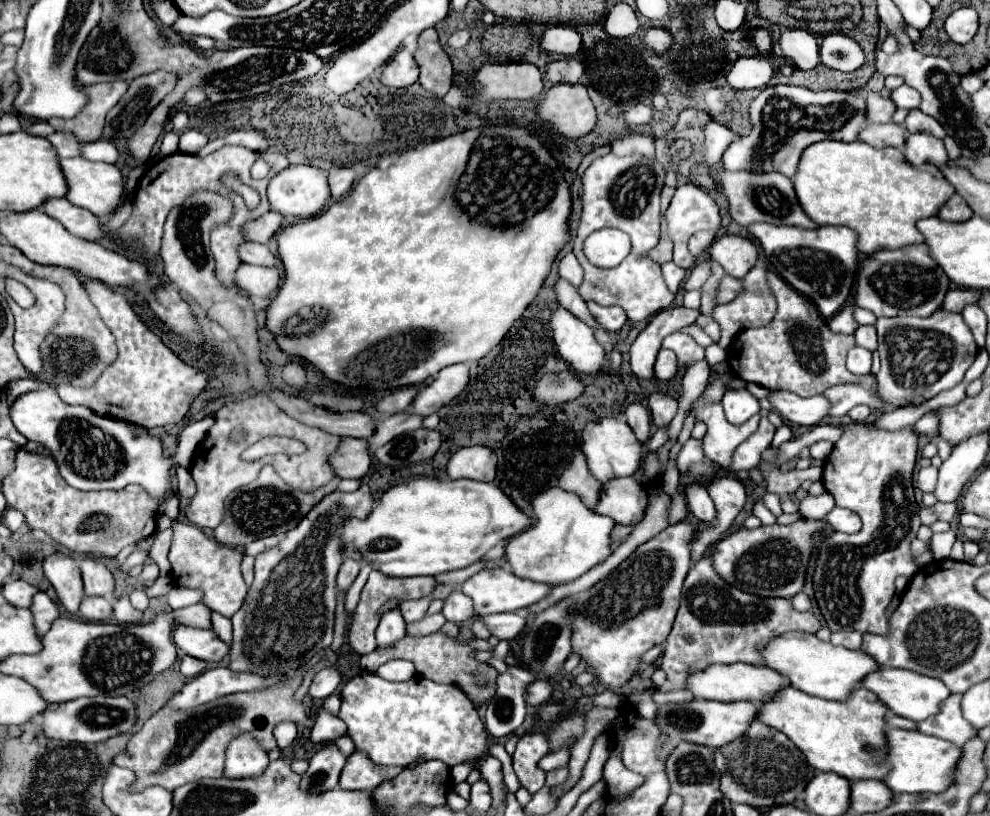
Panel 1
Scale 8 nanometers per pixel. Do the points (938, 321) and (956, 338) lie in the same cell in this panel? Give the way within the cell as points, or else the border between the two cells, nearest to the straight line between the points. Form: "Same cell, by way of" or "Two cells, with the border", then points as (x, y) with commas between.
Same cell, by way of (959, 324)

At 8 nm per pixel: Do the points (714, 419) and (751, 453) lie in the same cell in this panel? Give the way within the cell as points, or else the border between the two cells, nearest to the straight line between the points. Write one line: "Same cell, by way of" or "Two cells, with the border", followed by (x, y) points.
Two cells, with the border (729, 473), (729, 468), (731, 467), (735, 450), (743, 442), (745, 442), (747, 438), (750, 438), (757, 431), (757, 428), (760, 424), (760, 417)

